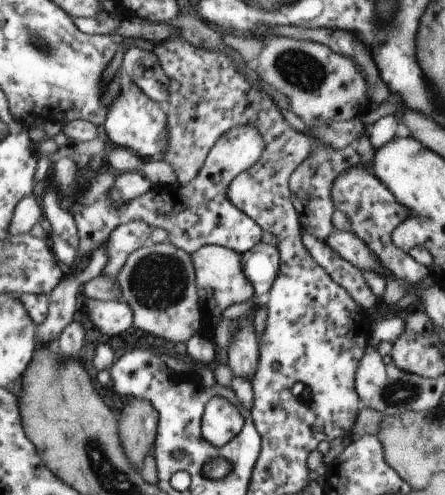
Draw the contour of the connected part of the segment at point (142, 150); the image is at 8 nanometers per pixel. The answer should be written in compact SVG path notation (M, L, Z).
M129 84L127 88L120 88L119 94L109 104L108 116L105 124L100 127L101 137L109 146L126 148L141 158L153 158L157 154L164 154L168 147L169 130L167 115L136 84Z

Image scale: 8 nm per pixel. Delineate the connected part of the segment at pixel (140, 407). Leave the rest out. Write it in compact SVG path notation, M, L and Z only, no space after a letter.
M129 399L121 410L120 440L133 468L141 466L145 454L151 450L159 413L149 400Z

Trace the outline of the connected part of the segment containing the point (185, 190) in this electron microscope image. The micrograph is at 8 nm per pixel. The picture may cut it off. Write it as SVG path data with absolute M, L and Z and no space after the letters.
M253 124L233 126L226 129L211 145L204 162L187 184L174 184L169 188L149 186L141 196L129 199L129 202L117 204L112 200L112 188L115 174L103 166L97 172L89 173L82 194L72 205L71 218L77 229L77 260L67 272L73 272L83 256L89 256L96 248L103 247L111 237L111 232L122 224L143 220L149 228L162 228L166 232L166 240L171 246L180 248L190 255L205 245L224 246L237 254L251 251L261 240L262 228L246 213L228 200L228 187L240 172L256 163L264 152L264 137L260 129Z

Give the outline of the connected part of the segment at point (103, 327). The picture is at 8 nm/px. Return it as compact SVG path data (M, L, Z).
M84 298L80 310L91 320L97 335L117 336L132 326L133 315L123 300L101 302Z

